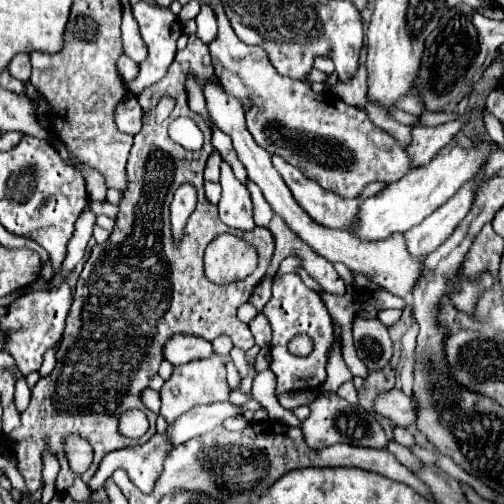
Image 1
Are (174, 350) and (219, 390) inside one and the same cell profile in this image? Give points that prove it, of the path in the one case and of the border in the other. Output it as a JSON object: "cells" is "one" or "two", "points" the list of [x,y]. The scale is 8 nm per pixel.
{"cells":"two","points":[[174,366],[184,365],[185,363],[191,363],[191,361],[206,359],[212,357],[214,354]]}

